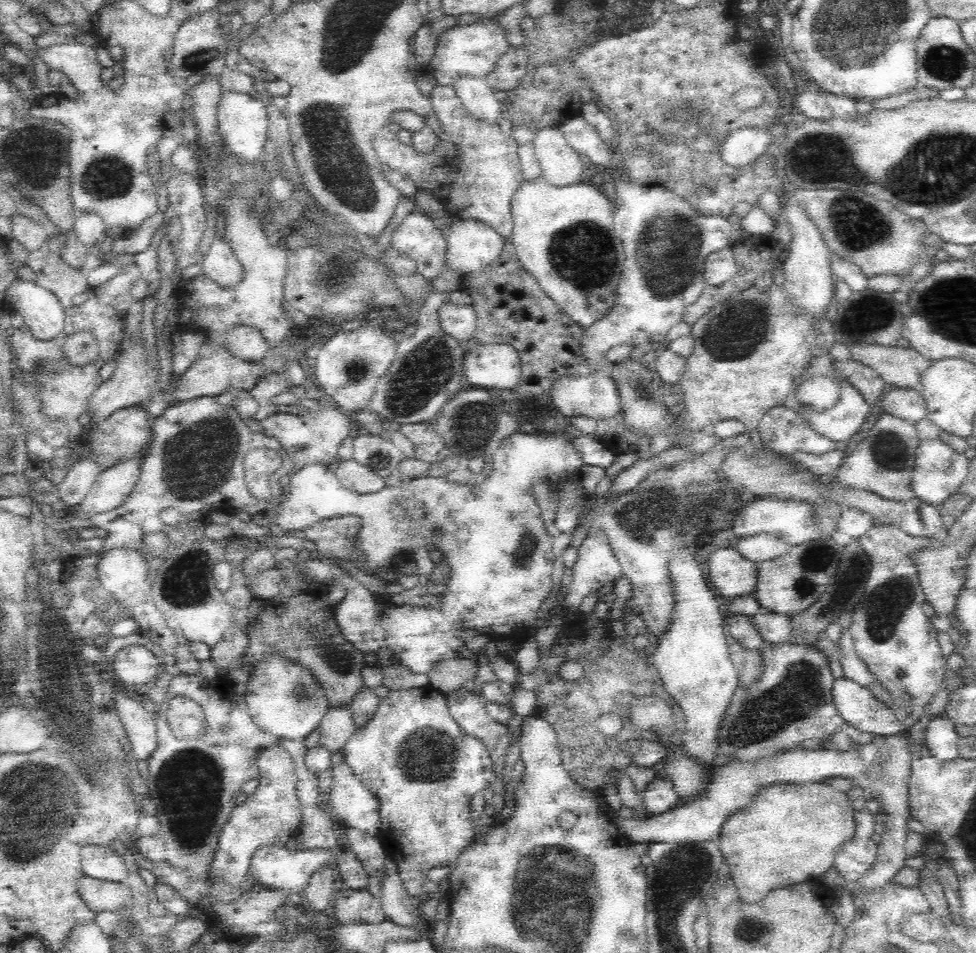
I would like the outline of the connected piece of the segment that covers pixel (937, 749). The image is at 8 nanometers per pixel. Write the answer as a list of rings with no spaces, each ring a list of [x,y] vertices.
[[[934,718],[926,728],[926,746],[930,754],[940,762],[950,762],[960,756],[960,736],[950,718]]]

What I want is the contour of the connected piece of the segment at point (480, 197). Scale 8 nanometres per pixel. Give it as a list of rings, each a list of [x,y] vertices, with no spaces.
[[[438,84],[428,98],[432,100],[434,116],[442,124],[440,144],[430,154],[420,154],[414,150],[414,146],[400,144],[398,134],[386,126],[376,134],[374,150],[378,160],[404,174],[410,182],[416,184],[418,190],[432,192],[444,204],[450,218],[482,220],[496,228],[498,234],[506,238],[506,242],[512,240],[512,202],[514,194],[524,184],[518,142],[510,134],[502,132],[498,124],[478,122],[468,116],[454,86]]]

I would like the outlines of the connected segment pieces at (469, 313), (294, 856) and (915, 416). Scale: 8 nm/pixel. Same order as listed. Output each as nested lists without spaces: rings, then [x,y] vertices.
[[[444,304],[440,308],[440,322],[442,322],[442,330],[446,332],[446,336],[456,338],[460,344],[462,342],[470,342],[474,338],[476,332],[476,310],[474,306],[458,306],[458,304]]]
[[[264,844],[260,846],[252,860],[250,860],[250,868],[248,872],[262,884],[262,888],[270,888],[270,890],[284,890],[284,892],[296,892],[296,890],[304,890],[308,886],[310,876],[324,864],[334,864],[334,854],[332,850],[288,850],[286,844]]]
[[[890,386],[882,406],[886,414],[892,414],[896,418],[908,420],[908,422],[918,422],[926,416],[926,398],[922,396],[920,388],[902,388],[902,386]]]

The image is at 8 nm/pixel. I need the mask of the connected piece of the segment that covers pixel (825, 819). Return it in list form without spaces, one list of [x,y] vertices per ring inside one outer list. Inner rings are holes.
[[[830,782],[814,784],[774,784],[758,790],[754,802],[746,808],[734,812],[722,826],[718,848],[724,856],[724,866],[728,876],[738,888],[742,902],[754,904],[760,902],[770,890],[794,886],[800,882],[820,882],[830,868],[834,868],[834,856],[838,848],[852,840],[856,834],[854,806],[848,800],[846,792],[836,790]]]

